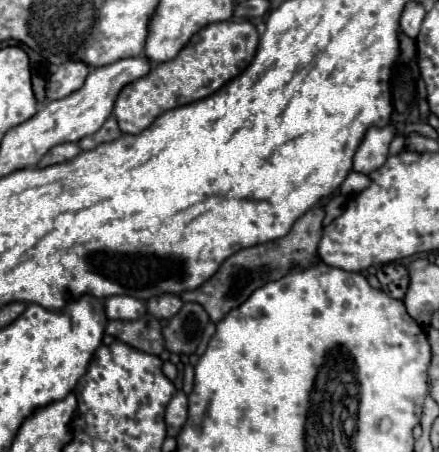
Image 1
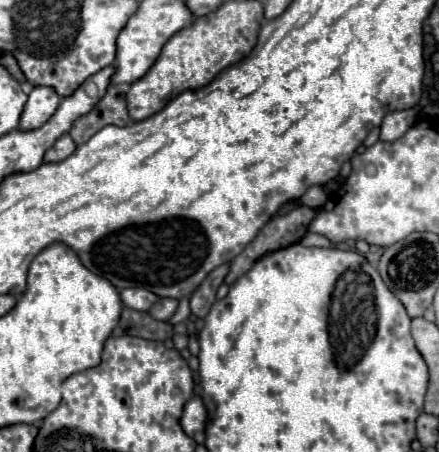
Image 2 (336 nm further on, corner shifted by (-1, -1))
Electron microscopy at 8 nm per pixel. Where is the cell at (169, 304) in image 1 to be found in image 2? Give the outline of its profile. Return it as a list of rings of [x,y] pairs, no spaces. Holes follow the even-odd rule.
[[[159,299],[151,309],[149,309],[149,315],[153,319],[159,319],[159,321],[169,321],[171,315],[175,313],[177,309],[177,301],[175,299]]]

